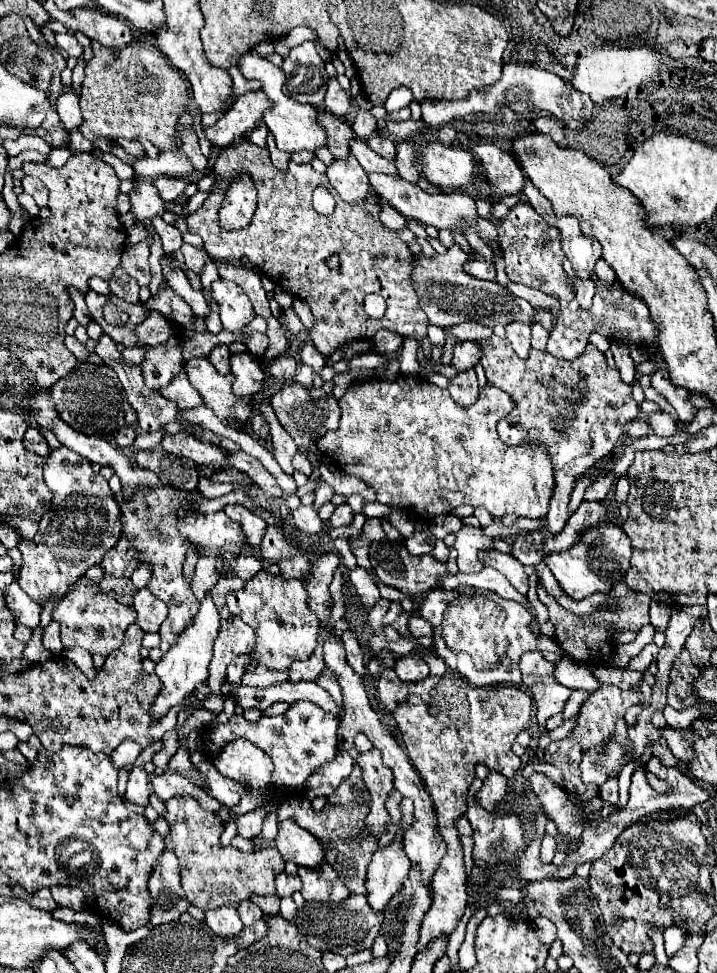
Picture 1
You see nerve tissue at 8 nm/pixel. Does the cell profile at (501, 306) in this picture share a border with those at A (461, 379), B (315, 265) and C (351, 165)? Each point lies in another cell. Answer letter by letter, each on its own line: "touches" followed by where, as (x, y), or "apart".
A: apart
B: touches (416, 293)
C: apart

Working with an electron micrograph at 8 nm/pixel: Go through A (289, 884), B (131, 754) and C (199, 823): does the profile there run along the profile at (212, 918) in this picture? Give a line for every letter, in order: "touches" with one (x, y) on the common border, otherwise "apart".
A: apart
B: apart
C: touches (222, 906)

